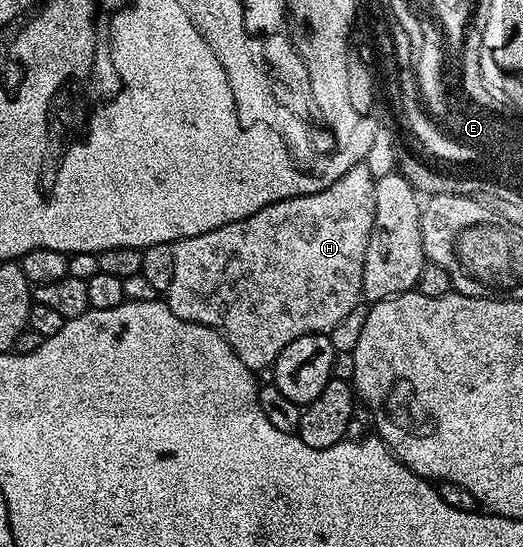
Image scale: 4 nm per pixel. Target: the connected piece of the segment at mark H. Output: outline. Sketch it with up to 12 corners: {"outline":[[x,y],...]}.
{"outline":[[377,178],[172,243],[167,301],[248,370],[362,301]]}

